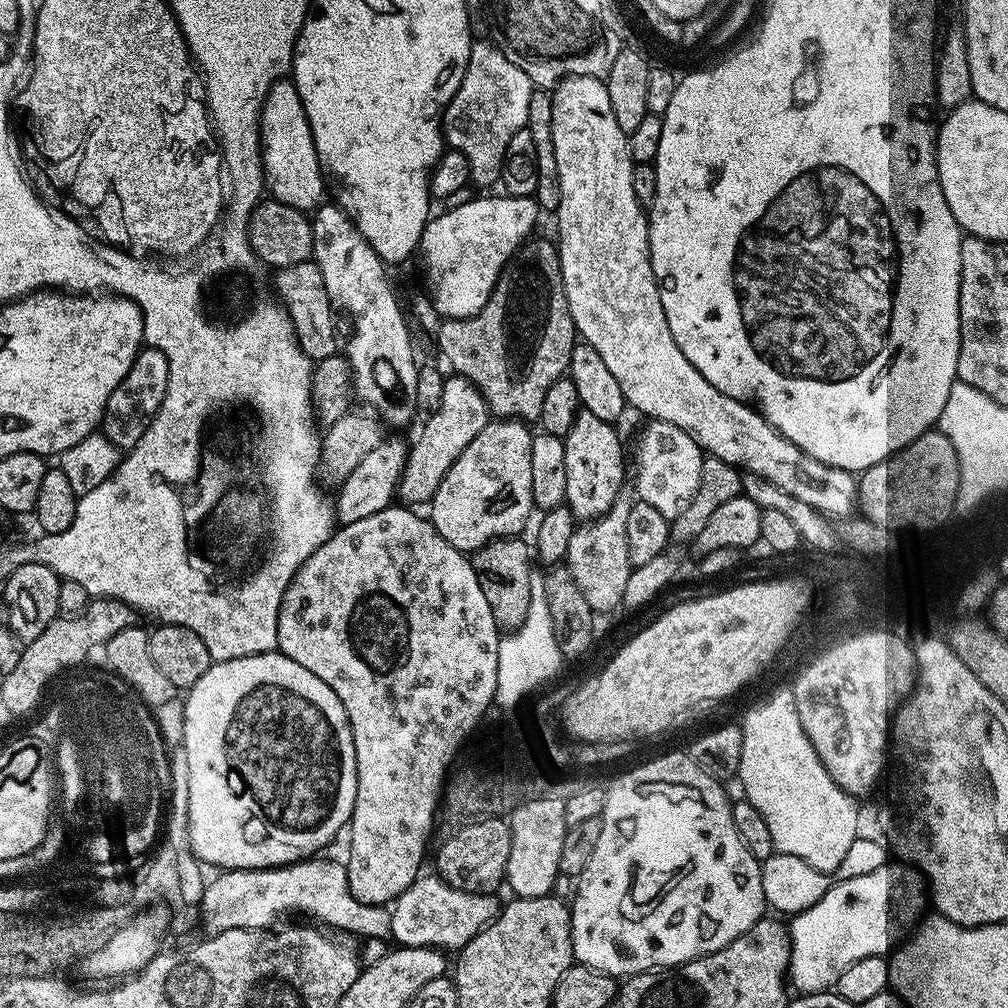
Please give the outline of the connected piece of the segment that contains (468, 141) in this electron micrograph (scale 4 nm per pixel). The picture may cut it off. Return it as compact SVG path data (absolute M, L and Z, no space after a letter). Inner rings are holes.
M480 38L473 43L466 74L442 117L445 145L451 151L462 153L468 163L471 183L481 184L484 190L499 181L506 146L510 146L510 138L527 125L530 94L534 91L532 79L518 70L499 46L488 42Z

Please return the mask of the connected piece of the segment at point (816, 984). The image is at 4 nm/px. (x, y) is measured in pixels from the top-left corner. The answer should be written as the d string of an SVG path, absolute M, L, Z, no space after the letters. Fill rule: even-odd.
M887 862L880 869L873 870L870 874L863 874L861 877L846 881L836 880L818 902L791 917L787 925L788 937L792 939L788 975L791 987L797 993L807 994L835 989L838 978L842 978L842 973L849 966L854 966L854 962L862 958L887 957L901 943L900 935L921 919L920 911L923 910L924 904L926 908L926 881L917 869L907 863L895 863Z

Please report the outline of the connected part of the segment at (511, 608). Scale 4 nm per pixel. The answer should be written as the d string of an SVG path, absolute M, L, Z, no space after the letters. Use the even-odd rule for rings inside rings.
M505 538L502 540L492 540L488 544L482 545L481 548L476 549L475 552L471 553L470 559L472 562L472 569L474 574L478 574L478 586L482 586L482 594L486 594L486 602L490 602L490 614L494 614L494 622L497 628L501 630L515 630L518 626L522 626L522 622L526 622L526 610L530 610L530 598L532 597L532 582L534 573L532 568L528 565L528 556L530 560L530 548L523 544L523 539L520 538Z

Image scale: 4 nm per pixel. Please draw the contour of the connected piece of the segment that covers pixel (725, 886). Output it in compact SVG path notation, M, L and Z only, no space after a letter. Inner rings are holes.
M668 752L665 756L656 756L629 772L624 772L616 781L607 785L608 797L604 803L602 817L602 834L598 838L598 846L594 846L594 854L590 854L590 862L586 870L575 881L576 897L570 900L572 913L572 954L577 964L585 964L594 970L604 972L607 976L627 978L635 976L637 972L650 972L666 968L676 968L697 960L700 956L708 956L717 952L722 946L734 942L754 922L758 922L765 915L766 903L762 890L761 861L750 854L750 850L742 842L738 830L734 826L732 817L733 801L728 800L719 779L711 772L705 772L691 755L680 752Z

